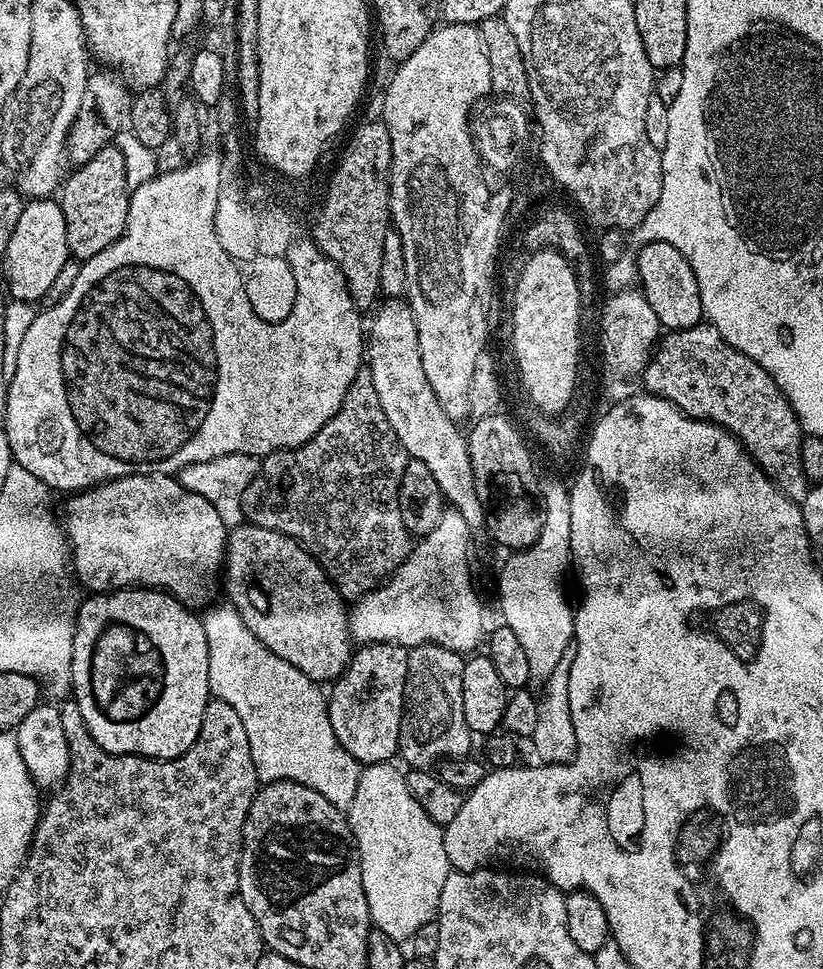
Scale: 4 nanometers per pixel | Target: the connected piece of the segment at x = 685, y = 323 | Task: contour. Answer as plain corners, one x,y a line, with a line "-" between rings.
649,240
639,245
640,252
635,253
636,274
638,277
638,288
654,310
655,317
658,318
661,329
675,330
678,328
689,328
704,320
704,311
702,310
702,294
698,290
698,278
690,266
690,262
670,242
661,240

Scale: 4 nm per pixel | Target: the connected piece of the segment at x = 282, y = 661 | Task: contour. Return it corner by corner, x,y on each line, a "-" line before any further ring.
213,603
202,612
208,647
208,686
215,699
230,702
238,710
261,781
298,782
318,790
335,808
348,810
354,802
362,765
346,754
338,738
334,738
328,702
325,693
320,693
321,685
302,670
290,666
286,658
278,658
242,622
235,606
223,603

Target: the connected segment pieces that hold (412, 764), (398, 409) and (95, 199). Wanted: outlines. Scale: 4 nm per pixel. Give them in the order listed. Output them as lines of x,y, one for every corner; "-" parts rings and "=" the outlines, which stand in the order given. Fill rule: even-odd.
420,644
408,649
398,756
409,764
409,769
428,770
445,760
457,761
471,753
468,751
474,736
466,726
466,714
462,714
464,662
461,653
446,650
441,644
=
392,298
379,305
380,313
372,320
372,332
370,328
370,367
374,378
374,390
378,390
378,398
382,402
382,410
386,410
386,418
390,418
390,426
394,426
394,434
398,434
398,442
402,442
404,451
409,457
418,462
423,462
434,474
438,486
442,486
442,494
445,501
462,518
466,518
466,526
469,533
485,531
484,504
480,501
480,492
476,489
478,472
472,463
468,453
468,441
465,433
459,432
457,421
451,420
442,410
434,390
430,388
430,382
426,380
426,374
422,370
422,354
418,350
418,330
416,319
411,308
400,298
=
113,143
98,150
90,162
73,167
71,171
59,189
58,203
66,218
68,255
71,259
83,262
94,258
94,254
102,254
106,246
110,246
124,233
128,221
130,189
126,182
123,156

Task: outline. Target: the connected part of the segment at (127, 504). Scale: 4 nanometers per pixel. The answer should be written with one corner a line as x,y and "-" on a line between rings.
171,475
118,476
95,488
77,491
67,500
64,516
62,512
62,527
70,549
70,568
89,588
89,593
151,588
175,596
193,610
209,603
208,587
212,584
212,576
221,575
229,529
225,528
222,518
218,518
218,510
214,510
202,494
186,490
179,479

